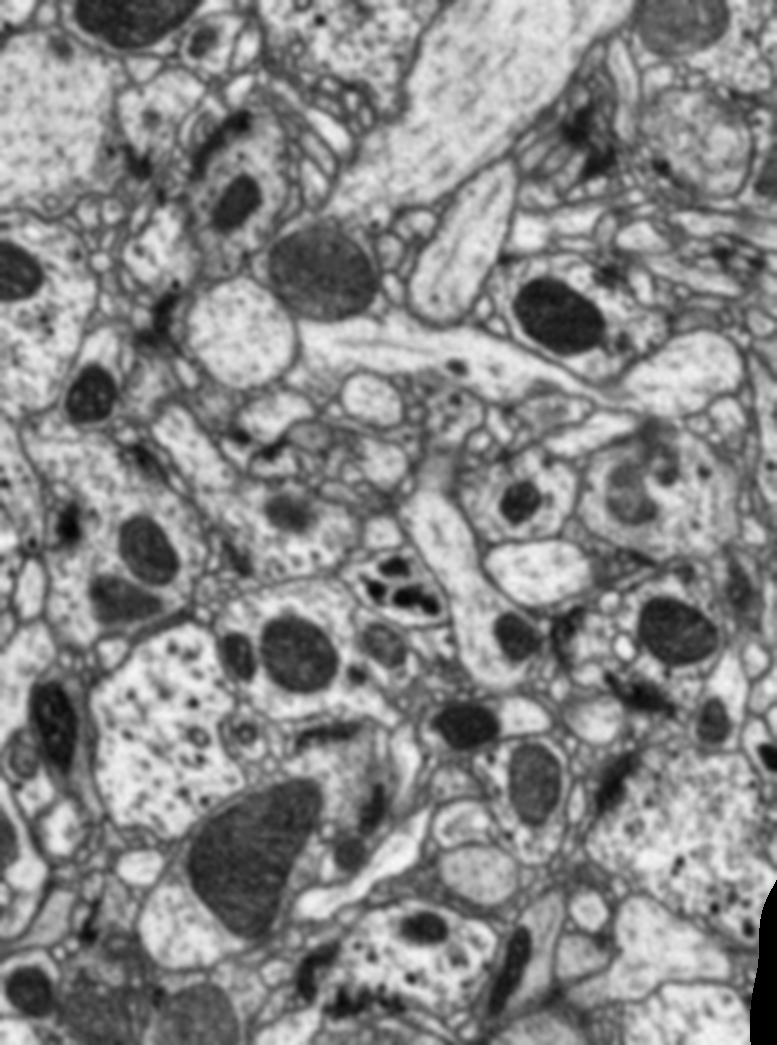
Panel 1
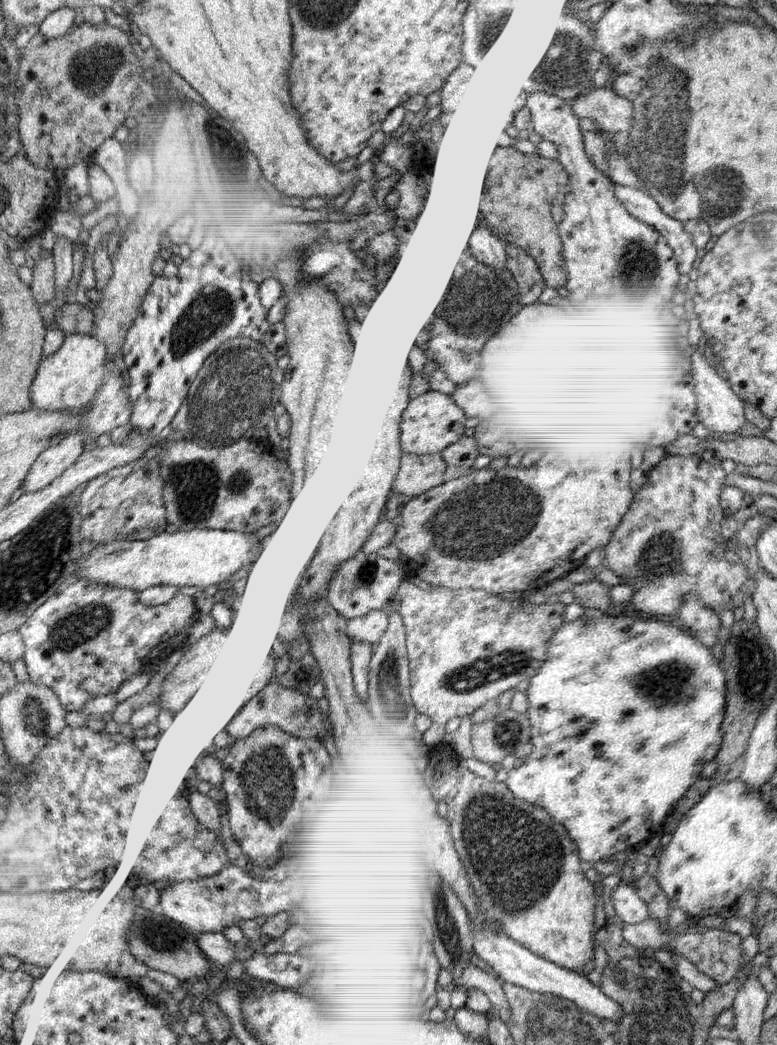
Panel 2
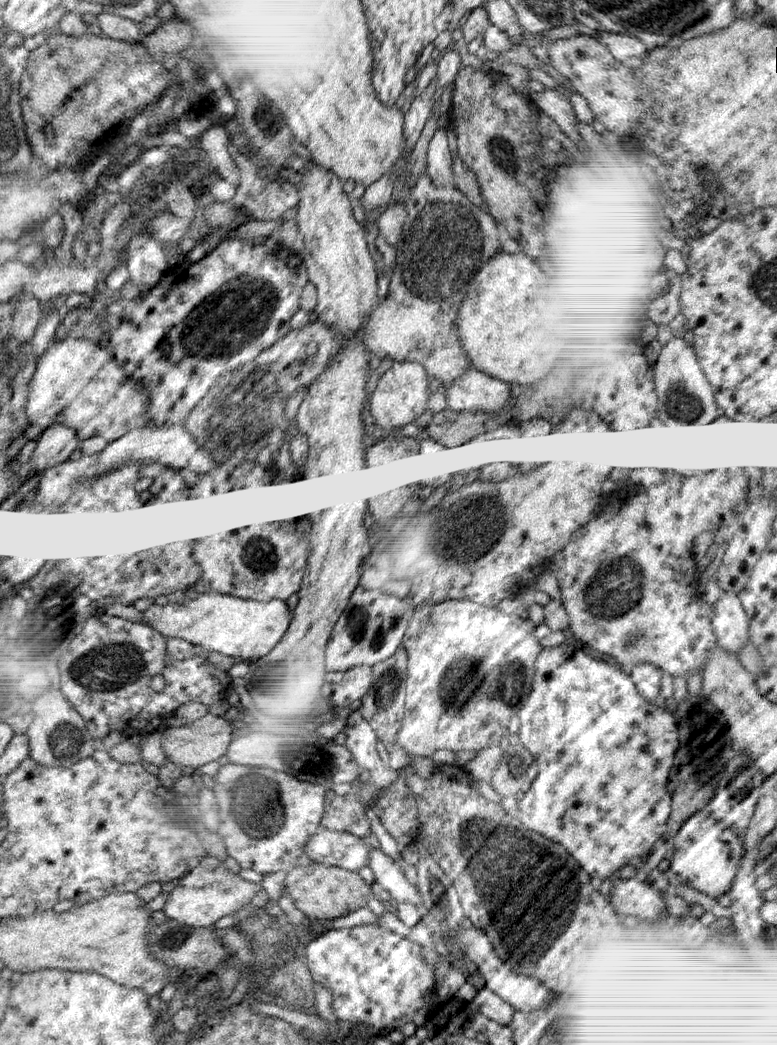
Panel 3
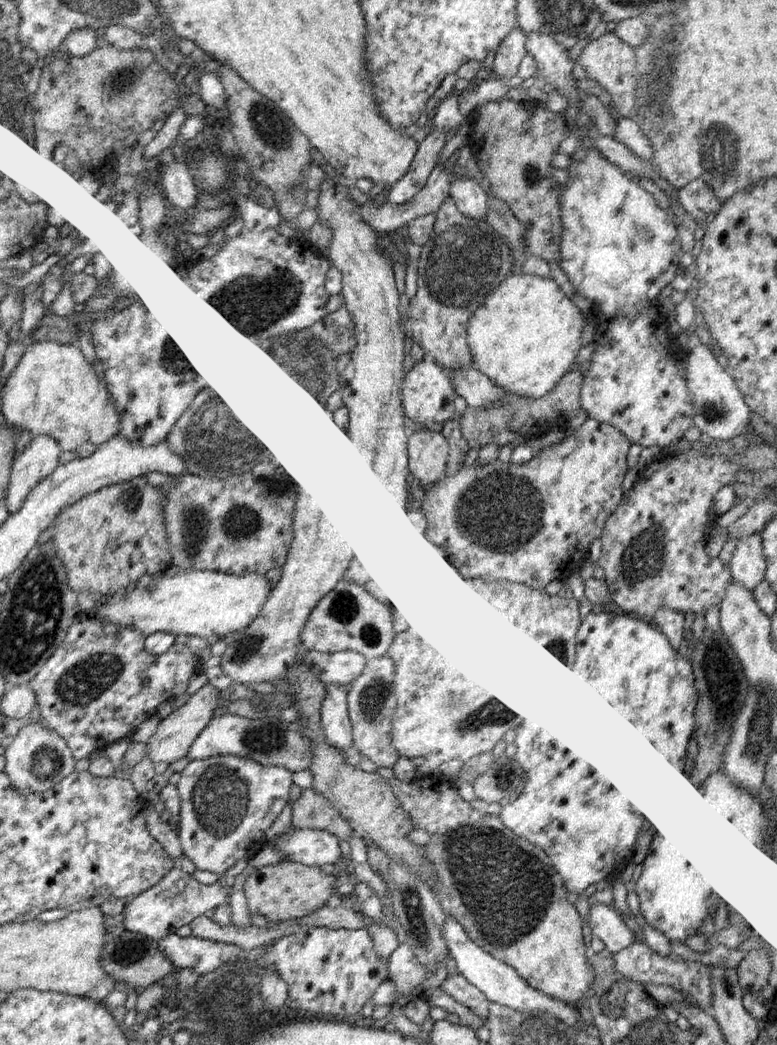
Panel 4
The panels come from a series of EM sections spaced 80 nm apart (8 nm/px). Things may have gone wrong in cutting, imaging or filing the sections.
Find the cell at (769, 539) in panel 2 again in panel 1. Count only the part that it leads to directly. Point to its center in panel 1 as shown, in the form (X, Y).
(27, 599)

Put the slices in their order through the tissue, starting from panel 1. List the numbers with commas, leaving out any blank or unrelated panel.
1, 3, 4, 2

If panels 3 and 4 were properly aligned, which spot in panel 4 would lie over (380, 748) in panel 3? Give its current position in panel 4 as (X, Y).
(360, 742)

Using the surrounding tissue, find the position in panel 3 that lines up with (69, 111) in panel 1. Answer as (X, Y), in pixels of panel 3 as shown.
(725, 111)

